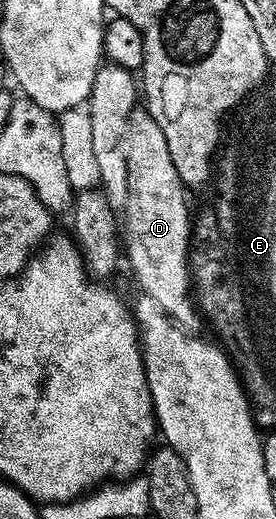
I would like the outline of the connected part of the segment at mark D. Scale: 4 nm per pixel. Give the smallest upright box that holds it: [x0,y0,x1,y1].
[124,110,198,326]

